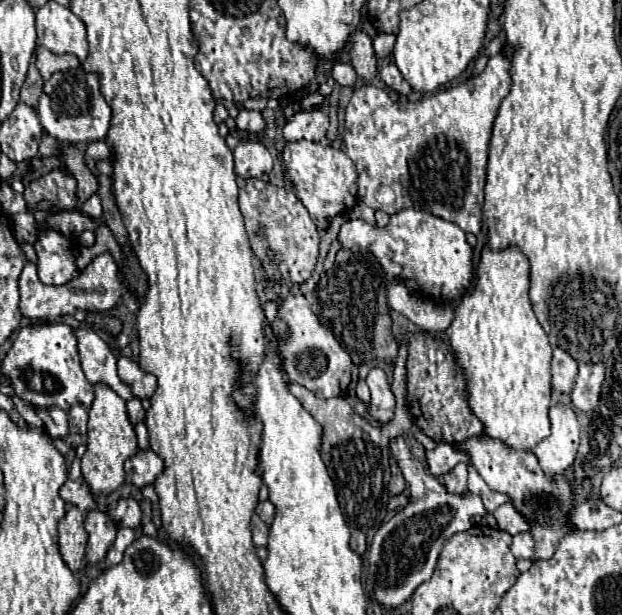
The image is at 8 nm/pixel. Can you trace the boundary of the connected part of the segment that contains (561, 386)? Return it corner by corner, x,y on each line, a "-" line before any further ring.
555,347
553,349
553,361
551,361
551,385
555,391
569,395
571,387
575,383
575,375
577,375
577,361
563,349

